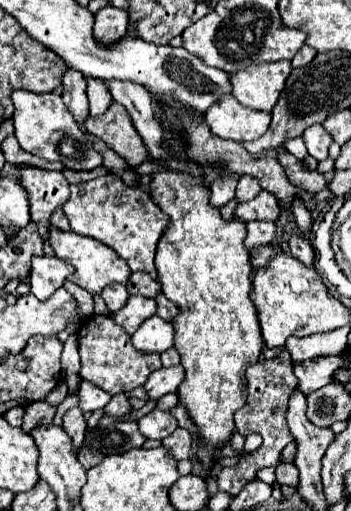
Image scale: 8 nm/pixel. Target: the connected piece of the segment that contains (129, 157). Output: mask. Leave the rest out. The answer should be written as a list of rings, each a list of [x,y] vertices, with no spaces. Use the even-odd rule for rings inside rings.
[[[111,102],[109,110],[99,118],[85,118],[85,128],[99,140],[103,140],[111,150],[115,150],[129,166],[139,166],[141,162],[149,160],[147,146],[139,138],[131,116],[123,106]]]

